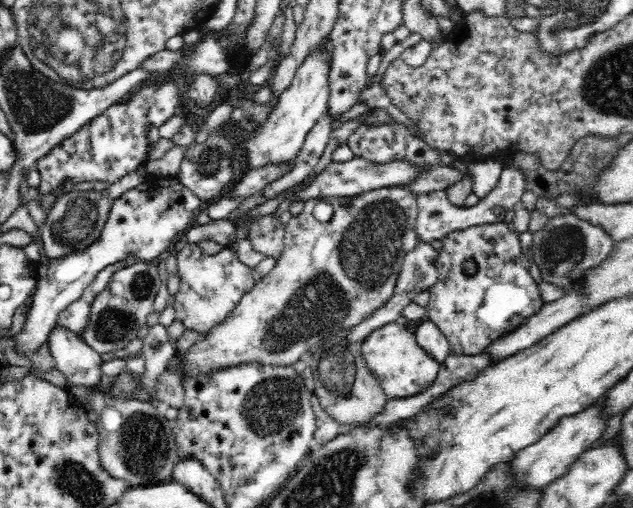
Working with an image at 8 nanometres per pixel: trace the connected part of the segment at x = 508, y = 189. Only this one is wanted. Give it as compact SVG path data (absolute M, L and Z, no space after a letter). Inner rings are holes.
M504 165L497 185L490 191L488 196L481 198L478 203L471 207L459 207L450 201L447 191L434 190L417 197L418 220L416 220L416 234L424 242L430 243L432 240L443 239L447 234L455 230L467 229L476 225L493 225L504 223L506 212L522 200L522 194L526 190L526 173L520 167L514 165Z

